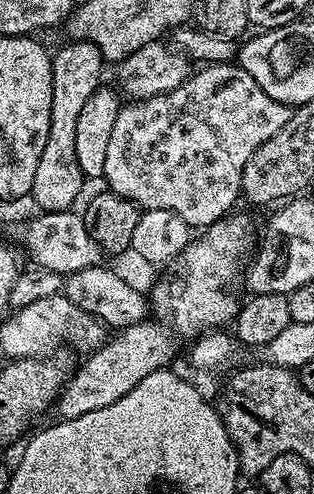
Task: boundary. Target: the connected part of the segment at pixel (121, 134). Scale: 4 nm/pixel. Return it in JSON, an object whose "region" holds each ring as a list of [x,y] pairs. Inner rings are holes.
{"region":[[[210,63],[198,73],[195,72],[180,87],[176,87],[167,93],[161,93],[155,97],[135,100],[130,106],[119,108],[118,118],[116,119],[116,127],[112,129],[112,139],[108,139],[108,151],[104,155],[104,171],[102,177],[107,181],[109,192],[119,193],[124,199],[133,201],[139,209],[145,211],[155,209],[156,211],[176,211],[176,215],[180,215],[180,219],[184,219],[184,223],[188,223],[192,227],[207,227],[216,223],[227,216],[233,210],[233,205],[240,201],[242,191],[242,176],[244,175],[246,164],[252,159],[252,155],[256,155],[256,151],[264,143],[268,143],[268,139],[272,139],[281,129],[287,128],[291,124],[290,113],[291,106],[280,103],[276,99],[272,99],[260,87],[260,83],[256,83],[256,79],[252,79],[252,75],[248,75],[248,71],[244,71],[232,63]]]}

